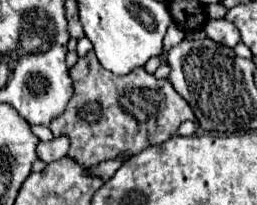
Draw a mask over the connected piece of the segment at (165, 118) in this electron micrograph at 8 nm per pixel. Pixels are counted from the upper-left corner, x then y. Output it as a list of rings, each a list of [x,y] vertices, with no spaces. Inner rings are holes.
[[[89,52],[79,58],[69,70],[73,80],[73,96],[65,112],[51,120],[49,130],[53,136],[67,136],[71,140],[69,158],[89,168],[105,160],[139,154],[149,144],[161,144],[177,132],[185,120],[195,120],[191,106],[175,92],[167,80],[157,80],[143,68],[129,72],[127,76],[115,76],[105,70],[97,56]]]

